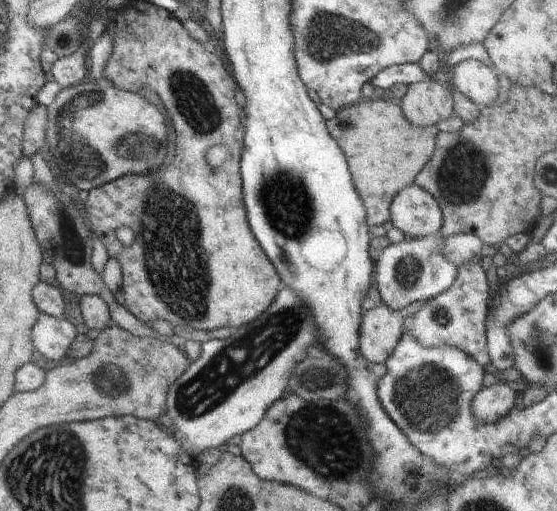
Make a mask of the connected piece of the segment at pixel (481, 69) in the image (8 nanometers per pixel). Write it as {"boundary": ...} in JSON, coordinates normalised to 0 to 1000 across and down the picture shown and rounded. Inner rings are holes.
{"boundary":[[[837,115],[815,127],[813,176],[833,184],[856,213],[885,207],[894,184],[894,143],[856,115]]]}

